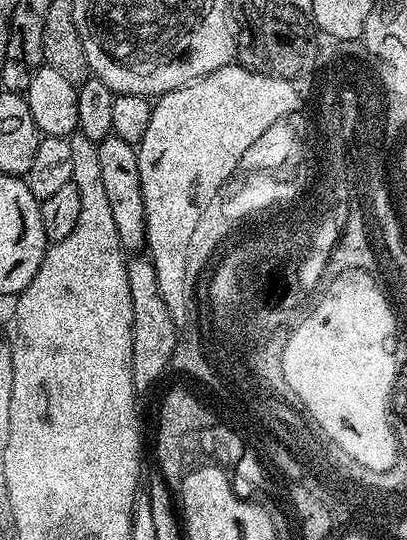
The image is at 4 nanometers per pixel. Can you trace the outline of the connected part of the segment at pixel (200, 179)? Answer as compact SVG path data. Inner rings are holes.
M228 65L217 69L213 73L203 75L199 79L195 79L192 83L186 83L183 87L178 87L172 91L166 91L163 95L158 96L154 100L151 116L149 117L149 129L145 129L145 137L141 137L141 141L137 145L139 152L139 168L141 169L141 193L145 201L145 221L147 222L147 246L151 264L155 267L157 273L157 285L161 289L161 297L165 301L165 305L169 309L169 313L173 317L173 321L177 325L186 323L188 319L188 300L193 296L193 287L187 280L186 261L189 256L185 253L185 240L191 239L191 226L193 225L193 217L204 214L205 206L208 200L215 194L215 187L218 183L229 183L236 174L238 167L244 162L241 157L243 147L255 145L255 143L263 138L269 129L269 124L273 121L282 121L288 117L294 116L296 113L302 112L305 107L305 99L299 96L300 89L294 82L287 79L280 79L274 73L266 73L262 75L259 71L250 71L247 67L235 67L236 65Z

